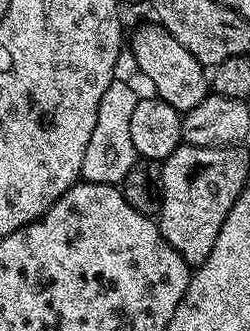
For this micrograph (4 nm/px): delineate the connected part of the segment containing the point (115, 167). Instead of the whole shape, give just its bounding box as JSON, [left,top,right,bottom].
[80,79,141,184]

